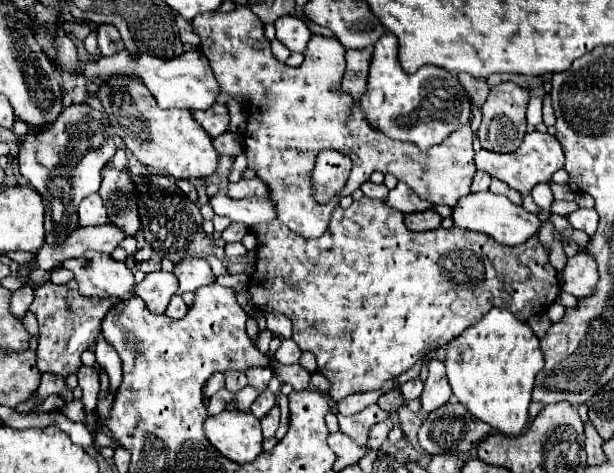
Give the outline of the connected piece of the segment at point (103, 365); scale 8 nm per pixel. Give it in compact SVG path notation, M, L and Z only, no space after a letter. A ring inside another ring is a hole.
M98 339L98 347L94 349L96 353L96 363L102 371L106 371L108 379L110 379L110 391L112 395L116 395L120 383L122 383L122 363L120 363L120 357L118 353L104 341L104 339Z

